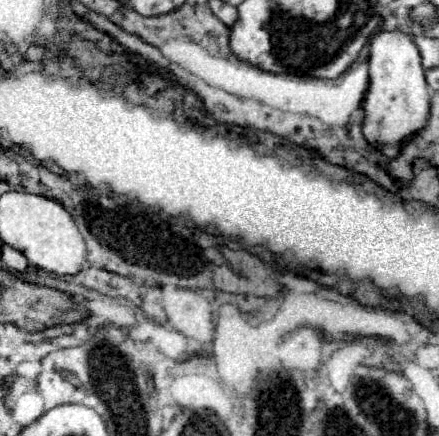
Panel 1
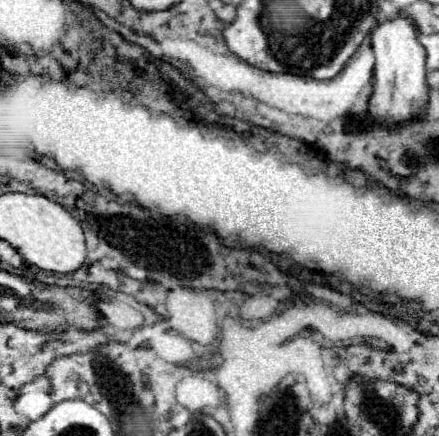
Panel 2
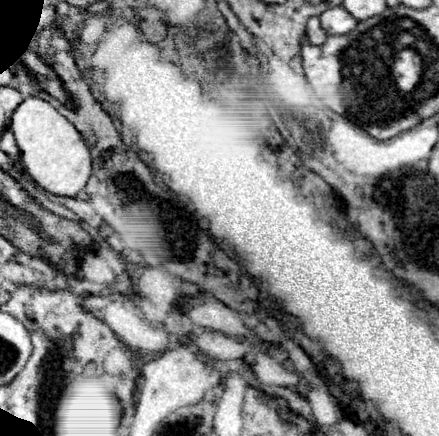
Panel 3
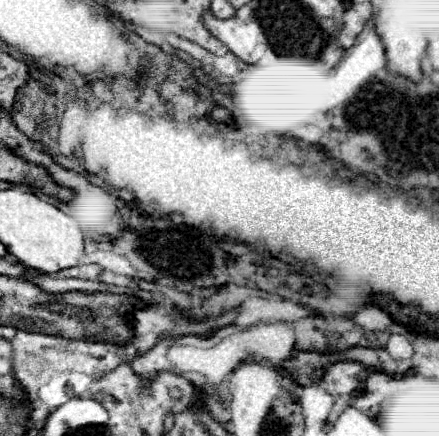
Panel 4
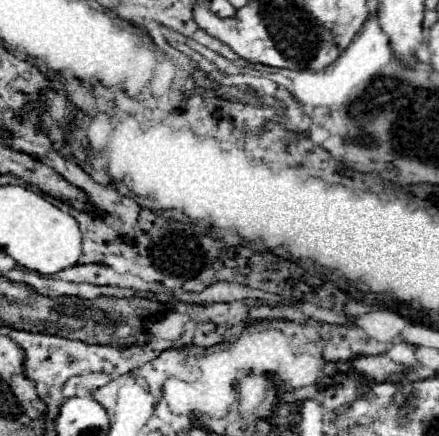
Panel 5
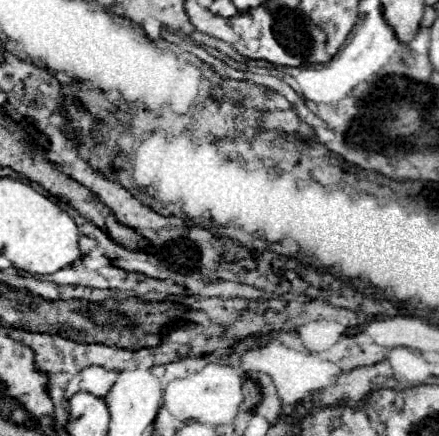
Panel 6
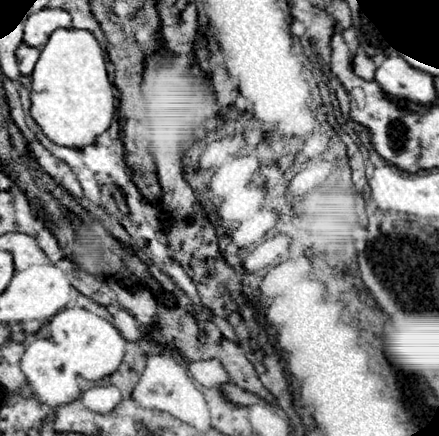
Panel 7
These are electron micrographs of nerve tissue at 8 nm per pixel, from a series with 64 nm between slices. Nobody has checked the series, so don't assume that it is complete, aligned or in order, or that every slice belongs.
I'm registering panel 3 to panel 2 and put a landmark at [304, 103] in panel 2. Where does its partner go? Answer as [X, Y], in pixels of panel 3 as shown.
[347, 153]

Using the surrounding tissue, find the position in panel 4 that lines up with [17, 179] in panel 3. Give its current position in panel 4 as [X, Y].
[21, 274]

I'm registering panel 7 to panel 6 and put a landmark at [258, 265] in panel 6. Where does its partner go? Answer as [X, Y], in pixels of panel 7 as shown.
[216, 279]

